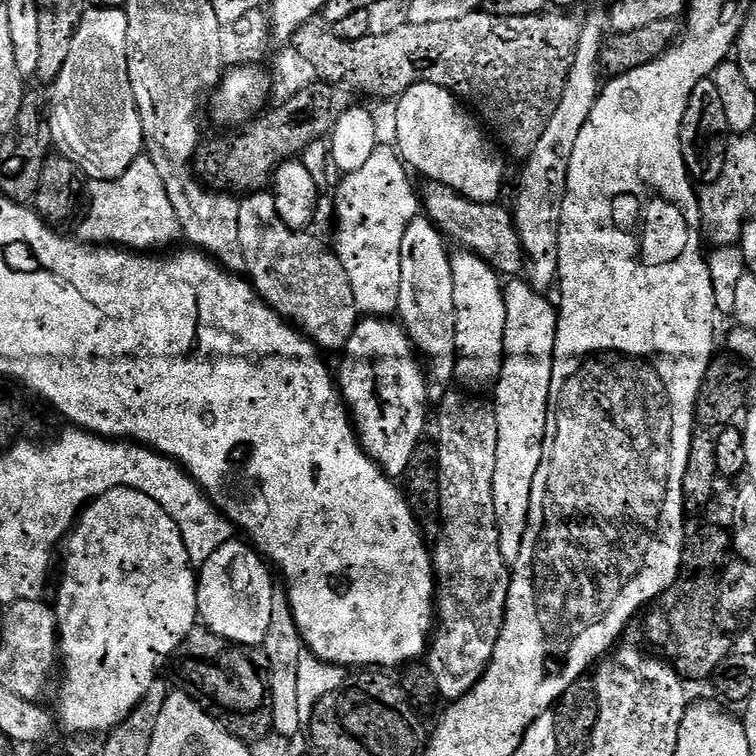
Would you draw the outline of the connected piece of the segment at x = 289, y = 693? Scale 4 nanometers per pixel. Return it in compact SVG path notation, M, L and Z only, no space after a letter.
M274 591L274 602L270 610L270 626L266 630L262 651L268 670L268 685L274 710L272 727L278 735L296 738L300 727L305 723L298 706L298 658L302 658L305 650L304 639L298 630L298 622L294 622L287 591Z

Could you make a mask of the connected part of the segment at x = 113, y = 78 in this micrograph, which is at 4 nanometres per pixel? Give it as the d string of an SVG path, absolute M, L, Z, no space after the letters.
M89 7L72 39L70 55L62 74L50 85L48 121L55 151L70 158L89 181L116 180L144 152L142 118L136 109L134 90L128 73L128 14L124 8Z

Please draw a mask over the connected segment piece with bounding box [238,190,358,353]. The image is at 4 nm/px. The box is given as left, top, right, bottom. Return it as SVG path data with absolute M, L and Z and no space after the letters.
M265 190L263 192L247 193L240 200L238 206L238 242L242 246L242 258L244 259L244 272L247 279L250 281L256 293L262 297L270 307L277 312L278 315L284 317L285 320L291 322L295 327L299 328L308 339L315 342L316 347L323 350L325 353L336 352L339 353L350 342L350 334L354 334L356 325L358 323L358 309L354 302L354 290L350 286L350 274L346 274L346 266L342 266L342 262L336 257L335 251L331 247L328 248L316 236L311 236L311 231L303 230L296 231L286 224L278 214L276 209L276 197L271 191Z

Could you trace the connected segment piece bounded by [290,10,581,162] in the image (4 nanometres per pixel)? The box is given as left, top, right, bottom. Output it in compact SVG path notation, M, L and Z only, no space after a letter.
M477 10L462 18L454 18L454 22L430 22L426 26L408 23L388 34L368 35L354 42L346 42L325 25L312 21L295 32L290 44L314 65L321 83L341 85L356 94L360 92L392 102L415 84L442 86L471 106L475 115L489 129L492 127L496 131L495 139L502 148L504 143L503 151L509 157L517 156L517 161L523 162L534 146L538 146L538 138L542 138L542 130L546 130L546 122L550 122L550 114L554 114L558 106L572 65L572 55L580 41L580 25L579 19L560 10L545 10L526 18L502 18Z

